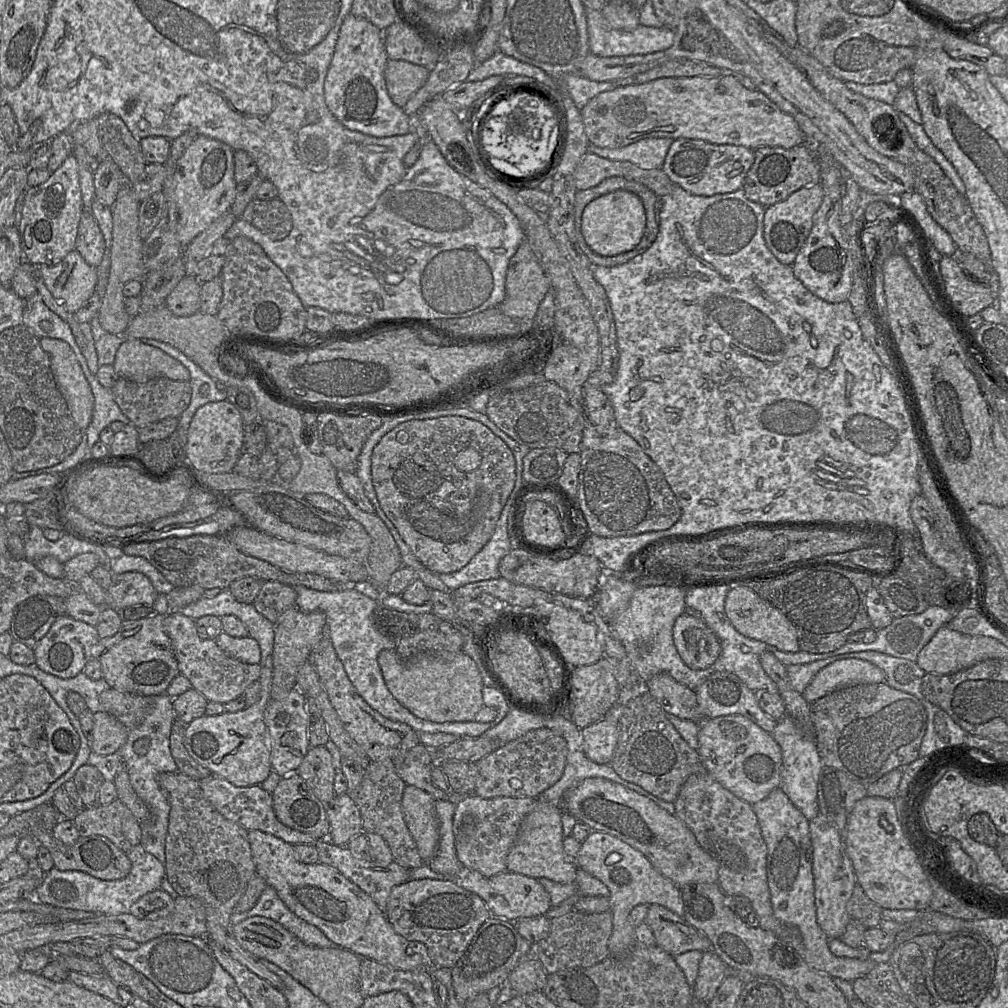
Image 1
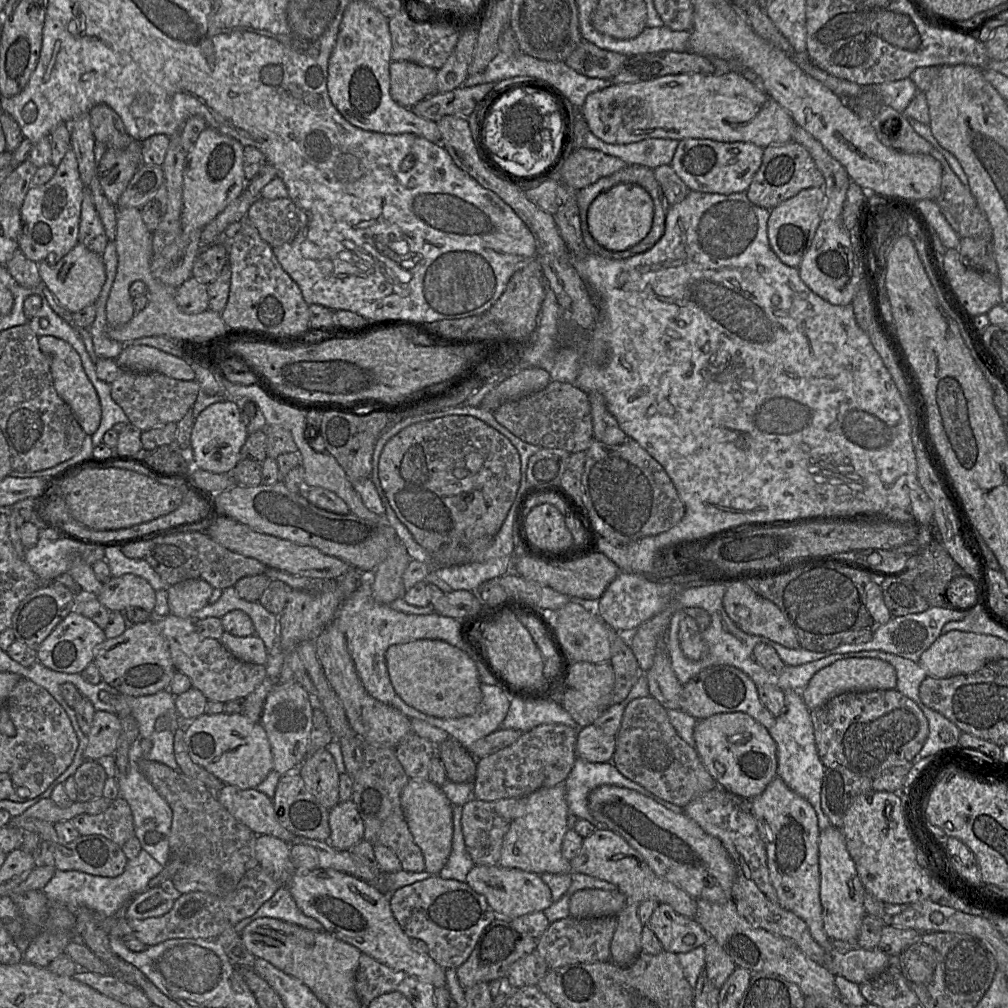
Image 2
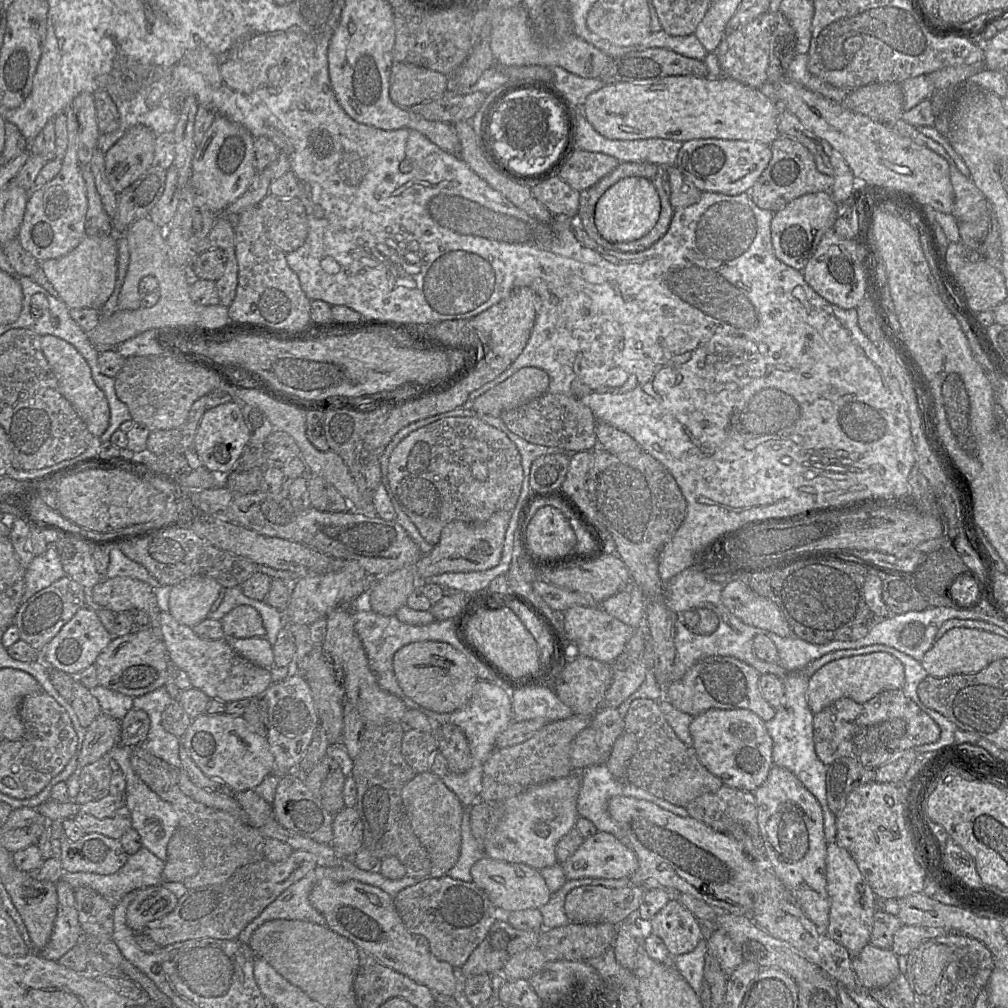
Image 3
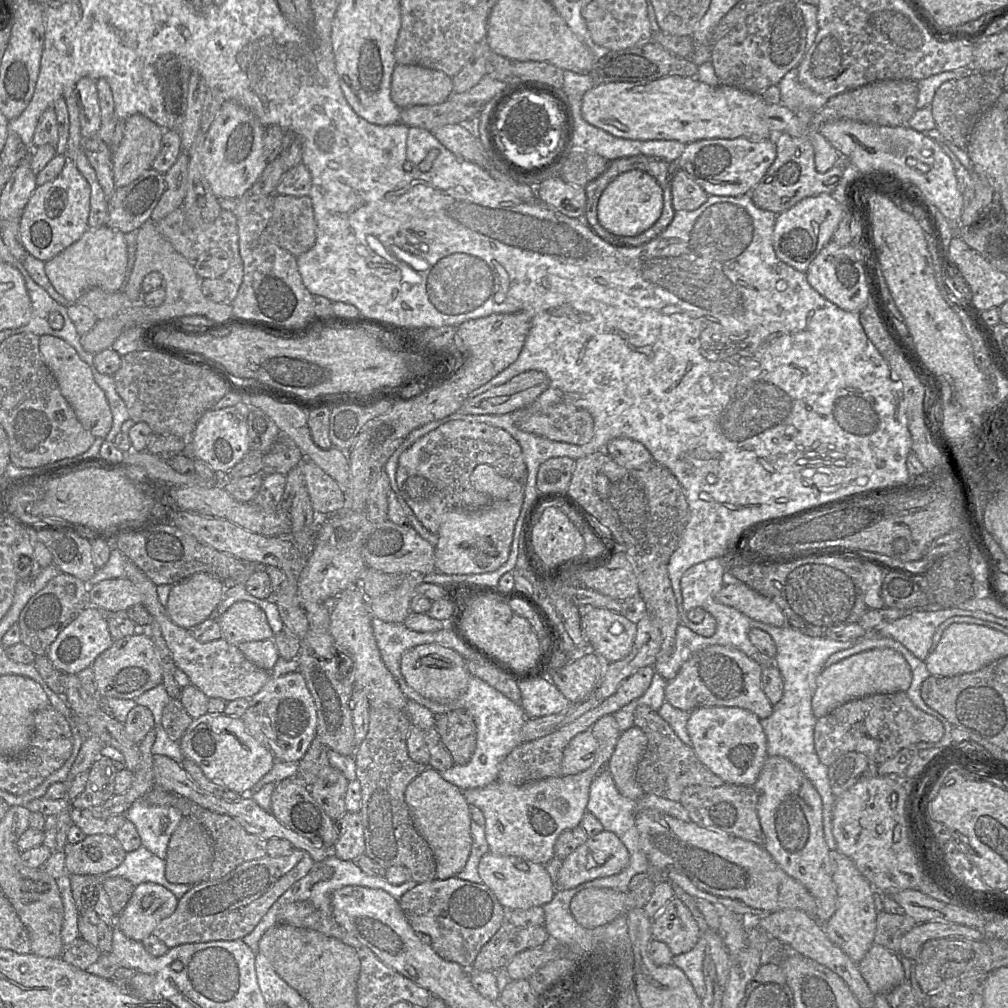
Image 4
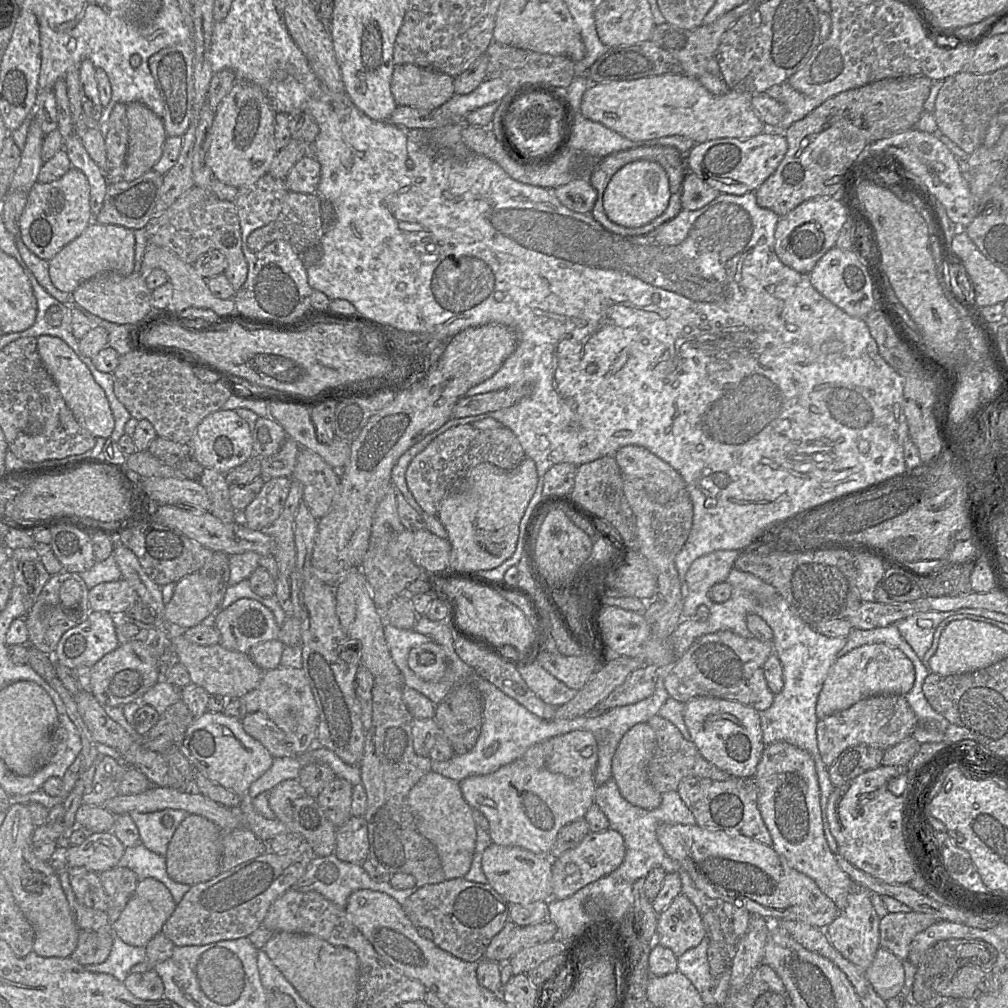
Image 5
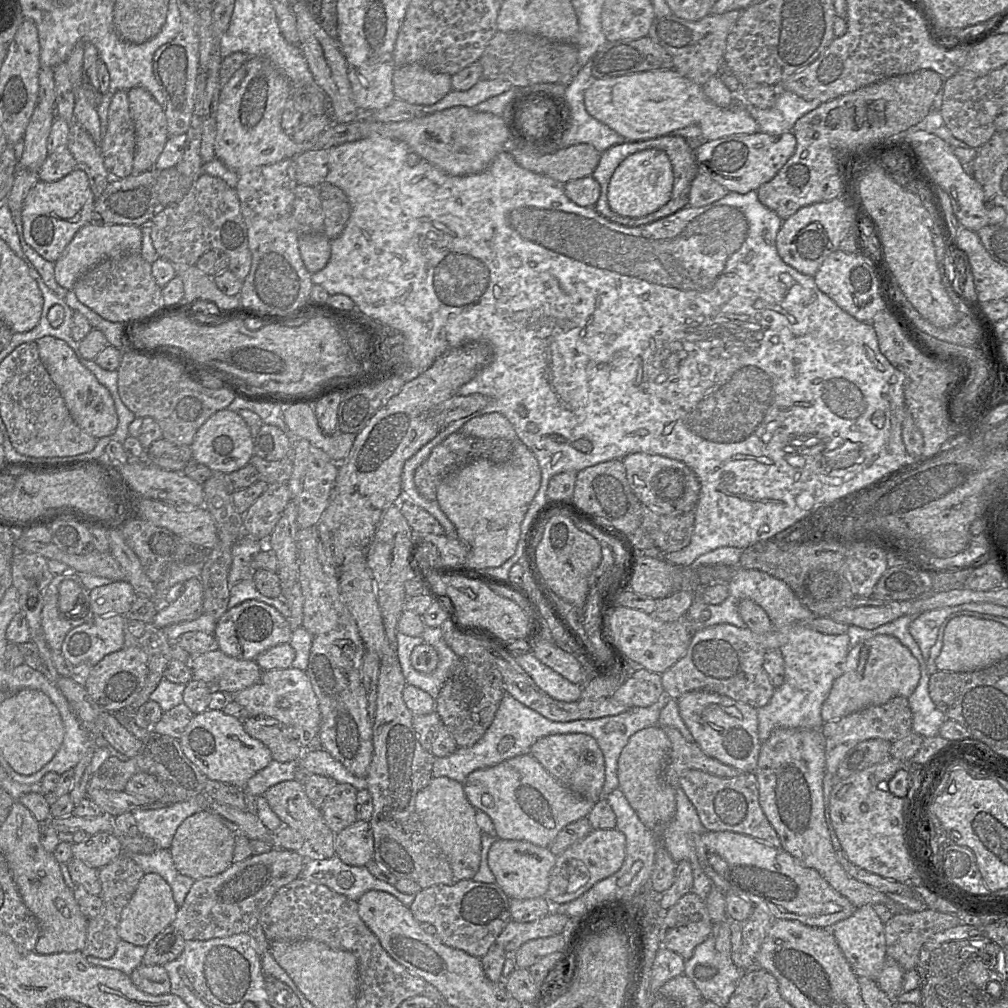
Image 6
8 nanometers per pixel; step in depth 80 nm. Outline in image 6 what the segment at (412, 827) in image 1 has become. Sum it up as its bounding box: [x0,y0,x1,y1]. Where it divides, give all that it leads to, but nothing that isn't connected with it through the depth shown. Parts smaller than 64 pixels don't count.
[415,777,481,880]

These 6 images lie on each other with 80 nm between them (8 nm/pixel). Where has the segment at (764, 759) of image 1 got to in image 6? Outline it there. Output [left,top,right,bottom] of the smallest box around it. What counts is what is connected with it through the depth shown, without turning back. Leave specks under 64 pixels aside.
[677,690,762,773]

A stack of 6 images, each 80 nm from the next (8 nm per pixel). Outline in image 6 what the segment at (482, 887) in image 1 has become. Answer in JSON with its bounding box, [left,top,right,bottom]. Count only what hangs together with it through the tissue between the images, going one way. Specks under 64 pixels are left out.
[487,838,556,900]

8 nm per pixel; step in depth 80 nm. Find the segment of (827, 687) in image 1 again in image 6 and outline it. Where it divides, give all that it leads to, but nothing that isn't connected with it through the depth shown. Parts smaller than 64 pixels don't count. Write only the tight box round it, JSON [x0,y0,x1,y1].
[821,635,921,722]

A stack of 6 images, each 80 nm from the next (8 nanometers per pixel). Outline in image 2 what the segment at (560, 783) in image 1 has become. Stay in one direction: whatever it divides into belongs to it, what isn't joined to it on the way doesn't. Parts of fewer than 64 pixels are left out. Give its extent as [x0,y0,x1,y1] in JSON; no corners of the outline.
[564,757,684,827]

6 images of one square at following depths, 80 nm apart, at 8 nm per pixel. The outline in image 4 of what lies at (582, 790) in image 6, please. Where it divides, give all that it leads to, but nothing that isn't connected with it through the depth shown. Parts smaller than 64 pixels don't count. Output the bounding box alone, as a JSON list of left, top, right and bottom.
[561,729,597,776]

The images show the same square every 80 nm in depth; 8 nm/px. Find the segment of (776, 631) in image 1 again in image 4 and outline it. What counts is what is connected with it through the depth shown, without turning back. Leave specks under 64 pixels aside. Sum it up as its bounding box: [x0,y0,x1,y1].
[715,582,788,627]

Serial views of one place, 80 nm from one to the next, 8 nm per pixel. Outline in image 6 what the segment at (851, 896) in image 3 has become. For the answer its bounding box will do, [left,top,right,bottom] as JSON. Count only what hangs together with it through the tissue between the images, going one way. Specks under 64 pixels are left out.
[830,905,887,980]

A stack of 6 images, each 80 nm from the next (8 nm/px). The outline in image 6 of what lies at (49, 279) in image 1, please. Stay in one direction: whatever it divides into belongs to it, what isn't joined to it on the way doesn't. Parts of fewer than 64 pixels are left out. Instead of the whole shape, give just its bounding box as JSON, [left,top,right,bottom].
[54,224,142,291]

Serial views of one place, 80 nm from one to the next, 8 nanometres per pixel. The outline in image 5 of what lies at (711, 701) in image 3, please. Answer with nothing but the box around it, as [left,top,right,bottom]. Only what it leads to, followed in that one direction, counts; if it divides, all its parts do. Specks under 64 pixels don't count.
[661,630,775,712]

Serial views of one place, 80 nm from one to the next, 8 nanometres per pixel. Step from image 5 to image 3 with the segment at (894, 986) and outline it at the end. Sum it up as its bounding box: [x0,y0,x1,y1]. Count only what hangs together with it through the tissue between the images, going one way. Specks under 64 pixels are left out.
[852,943,901,990]

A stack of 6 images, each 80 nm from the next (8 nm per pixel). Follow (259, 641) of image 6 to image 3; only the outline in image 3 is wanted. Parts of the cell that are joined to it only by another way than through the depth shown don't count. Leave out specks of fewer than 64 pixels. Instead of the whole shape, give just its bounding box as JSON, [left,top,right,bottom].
[220,605,266,638]

